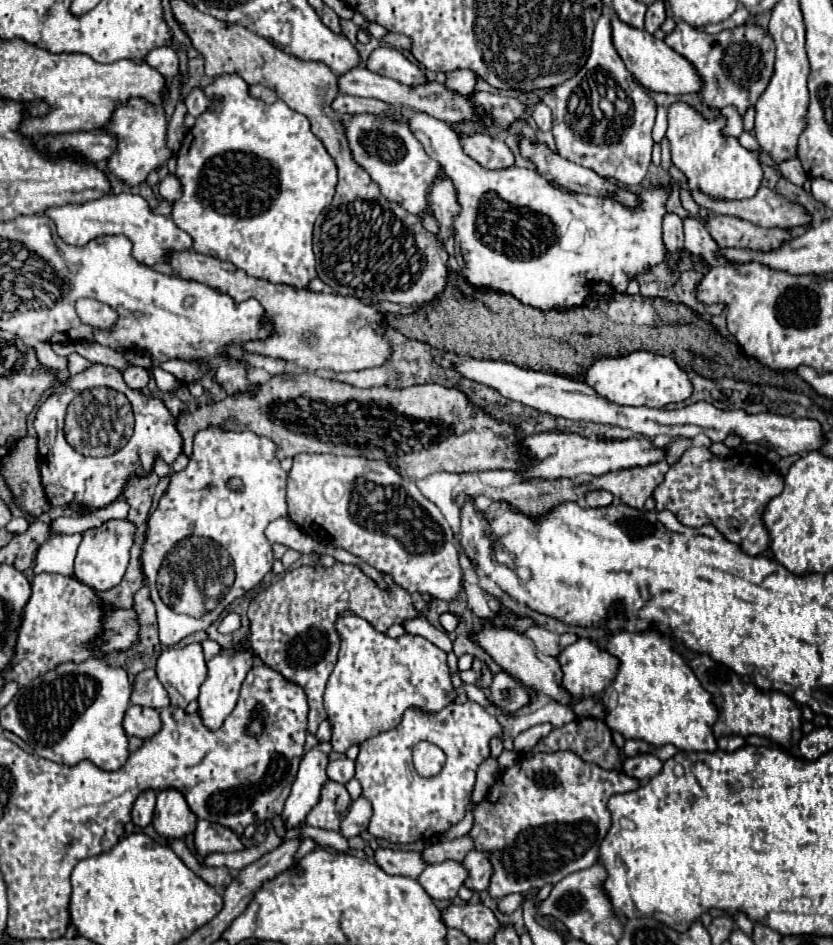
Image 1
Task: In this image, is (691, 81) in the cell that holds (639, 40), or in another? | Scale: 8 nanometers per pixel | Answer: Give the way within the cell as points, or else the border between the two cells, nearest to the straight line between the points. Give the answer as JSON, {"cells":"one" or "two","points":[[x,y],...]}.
{"cells":"one","points":[[666,62]]}

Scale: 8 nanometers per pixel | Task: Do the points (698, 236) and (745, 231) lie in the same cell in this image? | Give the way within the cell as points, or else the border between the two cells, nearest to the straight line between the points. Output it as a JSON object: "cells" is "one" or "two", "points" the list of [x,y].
{"cells":"two","points":[[706,221],[706,227],[707,230],[711,233],[711,238],[713,238],[713,240],[715,240],[715,242],[717,242],[717,244],[720,247]]}

